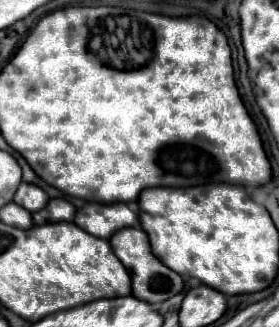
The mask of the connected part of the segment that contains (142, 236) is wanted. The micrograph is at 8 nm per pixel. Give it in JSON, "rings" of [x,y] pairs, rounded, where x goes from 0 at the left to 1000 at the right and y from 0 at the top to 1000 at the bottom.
{"rings":[[[437,697],[398,725],[394,746],[412,780],[437,795],[437,807],[466,832],[473,905],[487,905],[502,917],[523,917],[538,930],[559,930],[559,924],[588,924],[588,917],[631,905],[652,887],[652,850],[624,826],[595,820],[545,777],[530,722],[523,722],[523,709],[509,697]]]}

